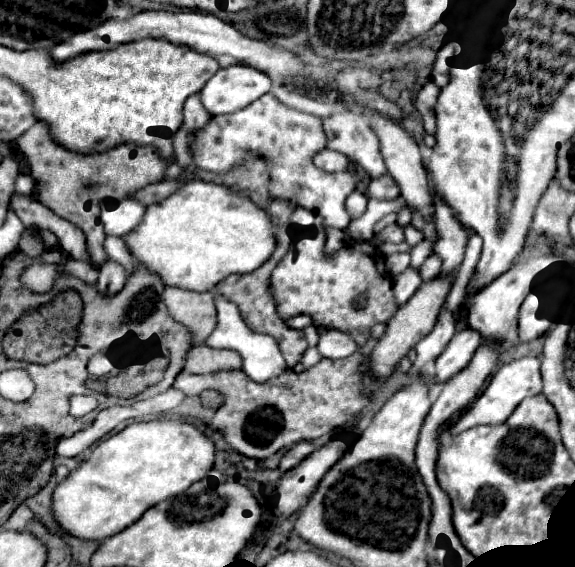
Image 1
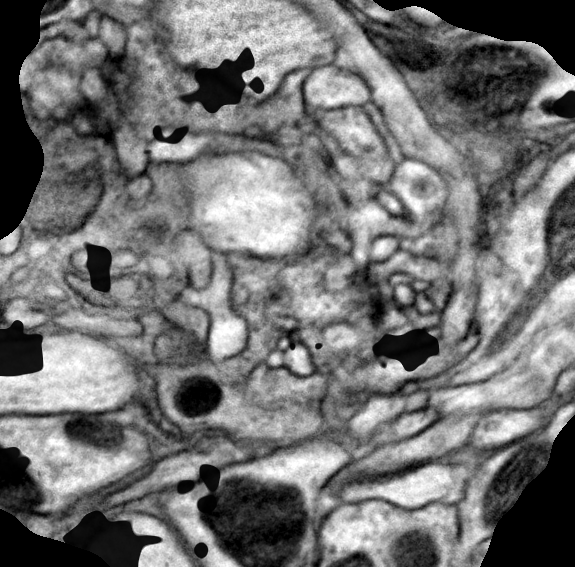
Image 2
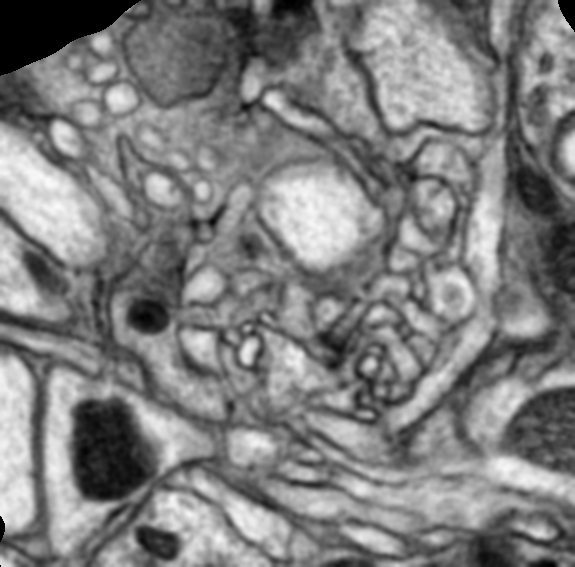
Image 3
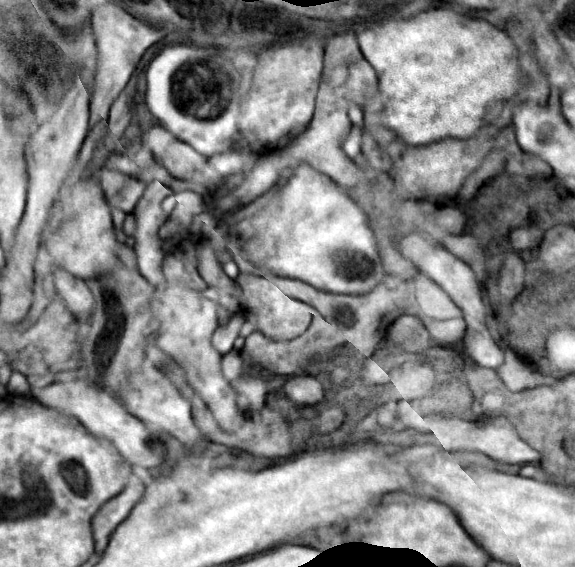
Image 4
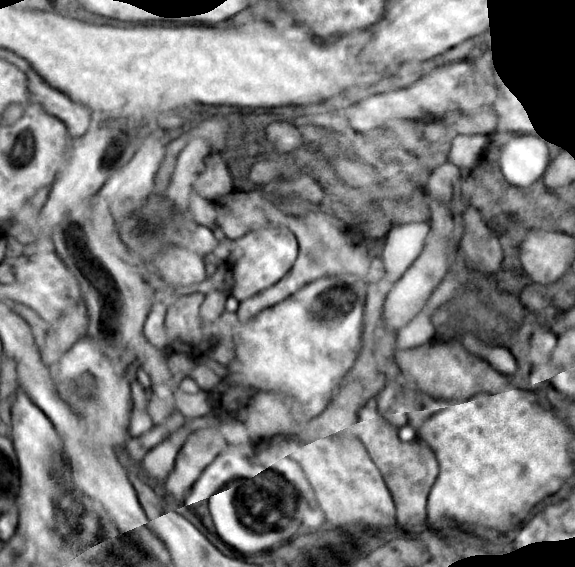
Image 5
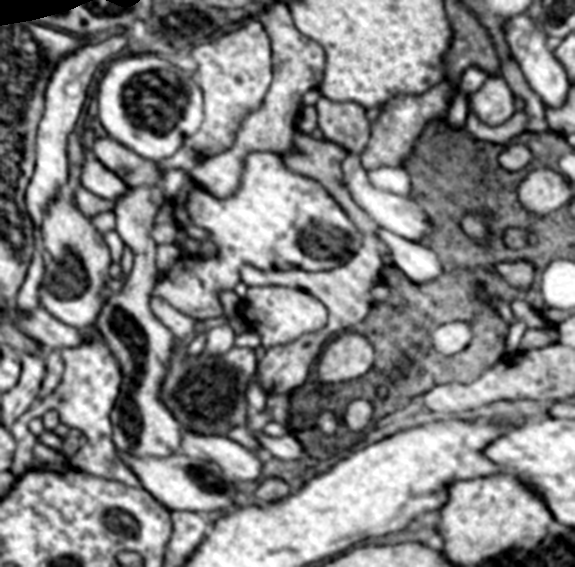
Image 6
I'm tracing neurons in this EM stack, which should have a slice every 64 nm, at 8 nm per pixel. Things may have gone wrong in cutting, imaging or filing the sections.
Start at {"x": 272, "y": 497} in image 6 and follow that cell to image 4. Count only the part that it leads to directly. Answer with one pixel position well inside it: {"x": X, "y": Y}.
{"x": 227, "y": 461}

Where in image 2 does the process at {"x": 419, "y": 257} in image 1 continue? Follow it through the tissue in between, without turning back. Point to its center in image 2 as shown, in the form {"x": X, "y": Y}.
{"x": 431, "y": 322}

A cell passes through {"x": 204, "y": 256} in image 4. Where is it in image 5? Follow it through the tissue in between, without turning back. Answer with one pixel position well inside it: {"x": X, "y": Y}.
{"x": 211, "y": 307}

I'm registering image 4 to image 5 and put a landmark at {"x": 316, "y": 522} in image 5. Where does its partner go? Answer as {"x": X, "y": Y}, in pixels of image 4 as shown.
{"x": 245, "y": 55}

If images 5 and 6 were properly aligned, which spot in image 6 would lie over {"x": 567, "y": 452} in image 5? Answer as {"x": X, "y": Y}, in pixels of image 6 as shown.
{"x": 445, "y": 7}

